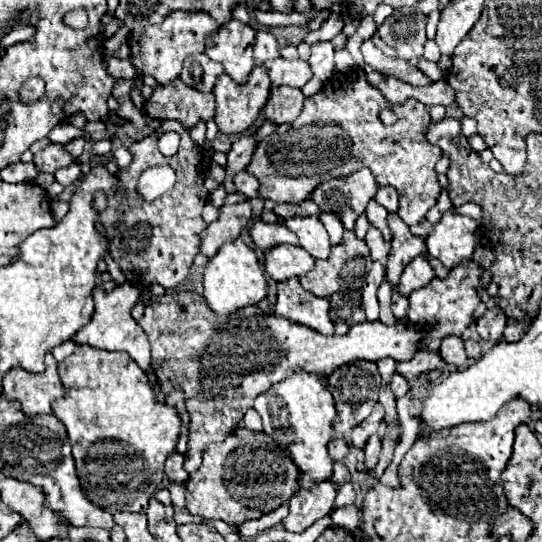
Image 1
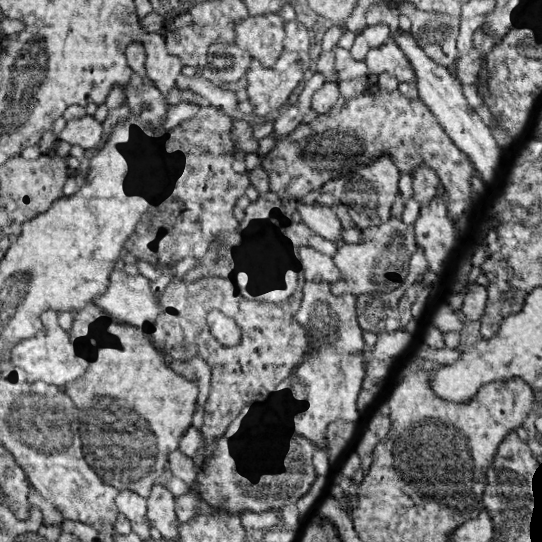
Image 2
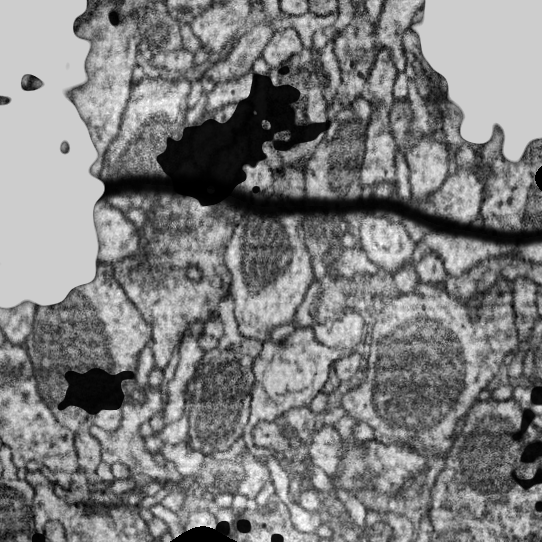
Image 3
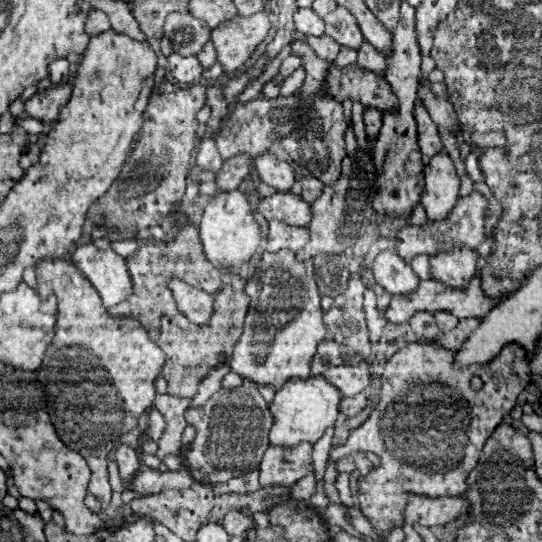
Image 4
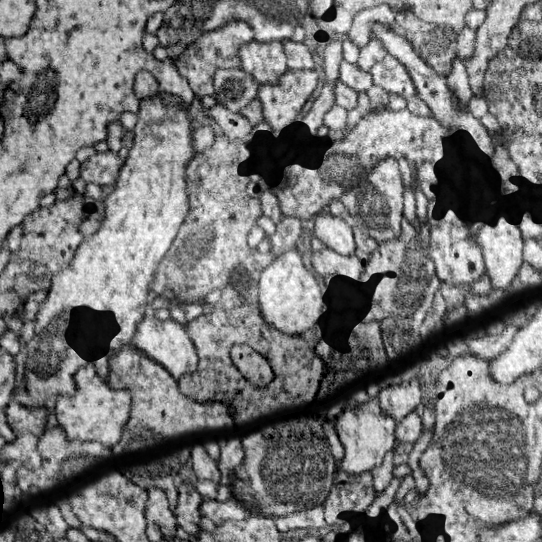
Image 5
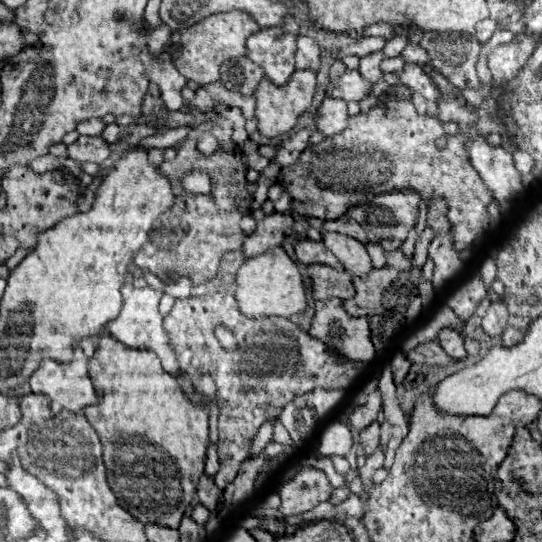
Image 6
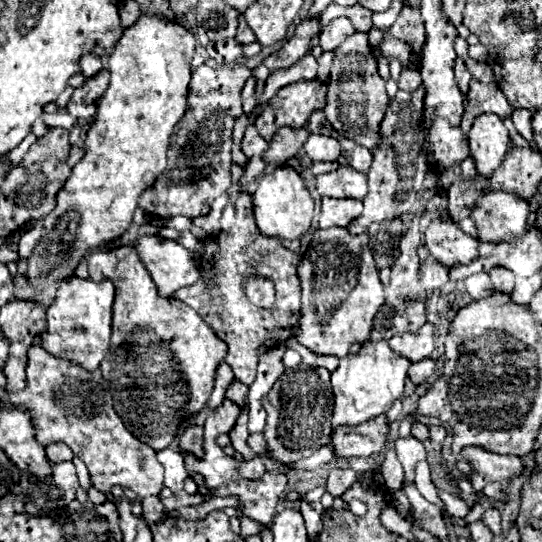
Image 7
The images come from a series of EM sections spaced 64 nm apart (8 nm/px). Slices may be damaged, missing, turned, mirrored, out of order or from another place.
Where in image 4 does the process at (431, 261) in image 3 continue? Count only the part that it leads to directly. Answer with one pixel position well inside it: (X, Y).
(447, 323)

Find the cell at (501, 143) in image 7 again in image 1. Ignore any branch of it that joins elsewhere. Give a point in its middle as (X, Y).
(453, 239)

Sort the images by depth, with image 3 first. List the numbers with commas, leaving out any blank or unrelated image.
3, 7, 4, 5, 2, 6, 1

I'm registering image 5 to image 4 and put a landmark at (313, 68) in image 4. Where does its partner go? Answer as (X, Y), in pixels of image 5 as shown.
(363, 117)

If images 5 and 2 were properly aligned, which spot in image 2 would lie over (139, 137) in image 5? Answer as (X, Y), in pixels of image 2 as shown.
(125, 101)

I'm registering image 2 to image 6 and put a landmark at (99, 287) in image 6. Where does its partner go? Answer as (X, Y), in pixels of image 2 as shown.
(85, 271)

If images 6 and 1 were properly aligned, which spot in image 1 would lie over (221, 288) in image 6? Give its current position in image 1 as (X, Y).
(191, 283)

